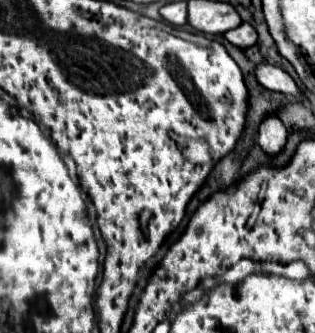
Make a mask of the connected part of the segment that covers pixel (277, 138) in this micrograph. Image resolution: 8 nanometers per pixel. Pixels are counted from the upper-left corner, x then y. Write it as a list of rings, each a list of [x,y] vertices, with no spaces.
[[[268,116],[262,124],[260,124],[260,132],[258,132],[258,144],[262,148],[262,152],[270,158],[278,156],[284,146],[286,146],[286,128],[282,124],[280,118],[276,116]]]

